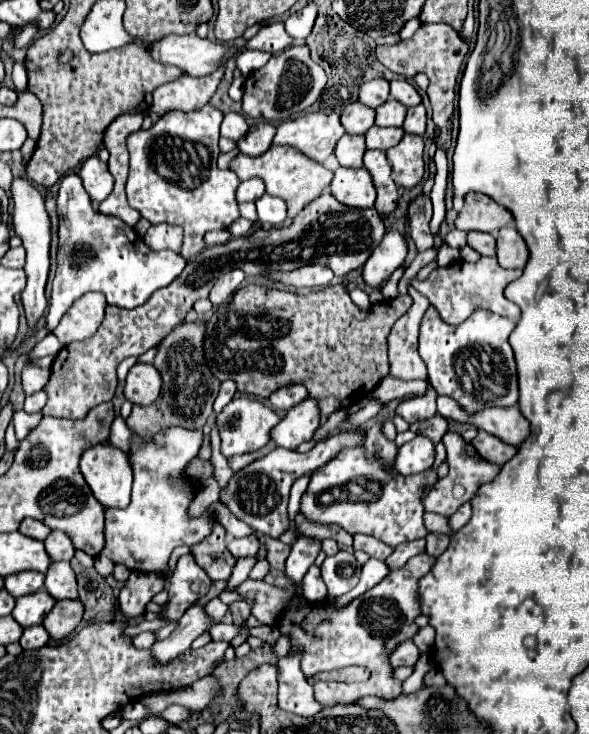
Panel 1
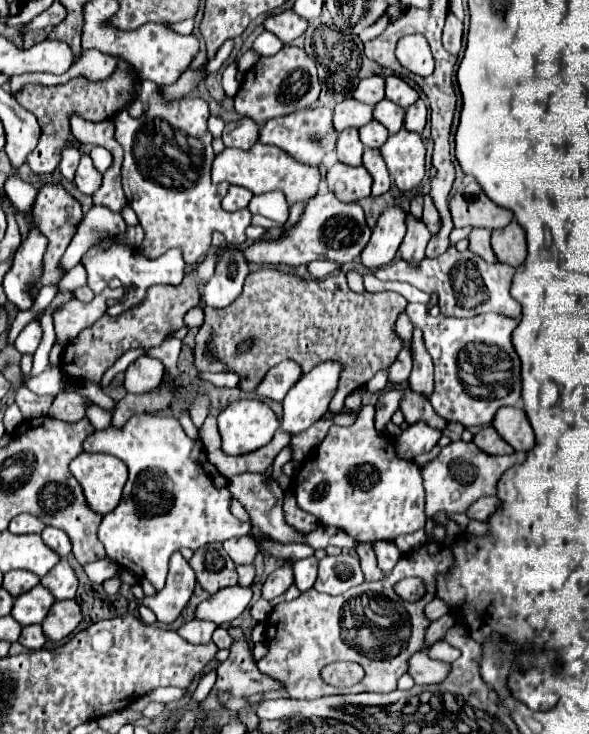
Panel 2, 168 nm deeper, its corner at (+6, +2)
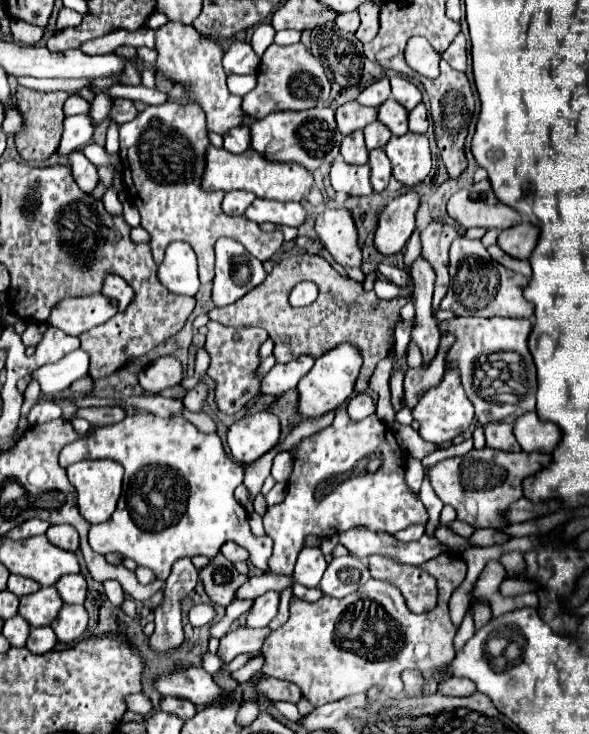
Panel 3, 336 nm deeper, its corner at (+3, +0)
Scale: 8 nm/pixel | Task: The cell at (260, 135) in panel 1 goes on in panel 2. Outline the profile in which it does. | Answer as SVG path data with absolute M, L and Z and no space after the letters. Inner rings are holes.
M240 118L236 122L226 124L222 140L226 146L250 150L258 142L258 134L260 134L260 128L252 118Z

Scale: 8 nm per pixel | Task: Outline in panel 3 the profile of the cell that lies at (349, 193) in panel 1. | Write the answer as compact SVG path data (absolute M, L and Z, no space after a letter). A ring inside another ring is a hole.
M335 162L331 166L331 184L337 192L351 196L369 196L373 192L369 182L369 164L353 166L347 162Z

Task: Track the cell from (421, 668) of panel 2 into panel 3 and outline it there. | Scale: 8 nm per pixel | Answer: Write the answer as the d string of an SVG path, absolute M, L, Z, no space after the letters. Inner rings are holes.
M451 678L451 680L443 680L443 684L439 686L439 692L445 696L471 696L477 692L477 688L471 680Z

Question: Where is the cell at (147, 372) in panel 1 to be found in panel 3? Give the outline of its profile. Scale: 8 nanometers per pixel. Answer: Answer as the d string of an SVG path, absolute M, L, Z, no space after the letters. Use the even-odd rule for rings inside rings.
M173 356L157 358L147 370L141 372L139 382L147 392L161 392L165 388L173 388L183 380L183 366Z

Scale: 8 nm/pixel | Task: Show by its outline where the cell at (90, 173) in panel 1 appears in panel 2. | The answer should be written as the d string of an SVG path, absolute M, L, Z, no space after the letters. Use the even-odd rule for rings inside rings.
M82 156L80 160L80 166L76 170L76 178L74 178L74 184L80 192L92 196L100 186L102 186L102 174L94 168L92 164L92 158L90 156Z

